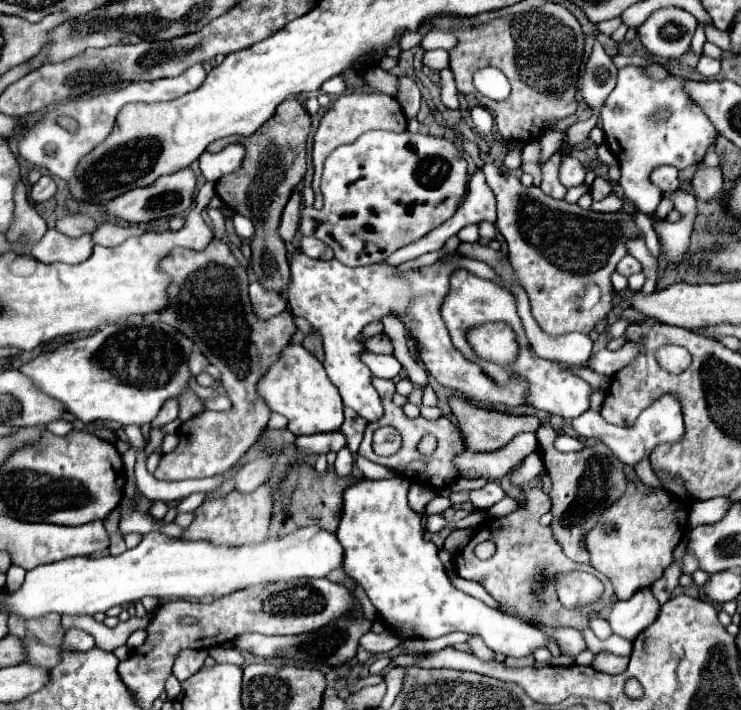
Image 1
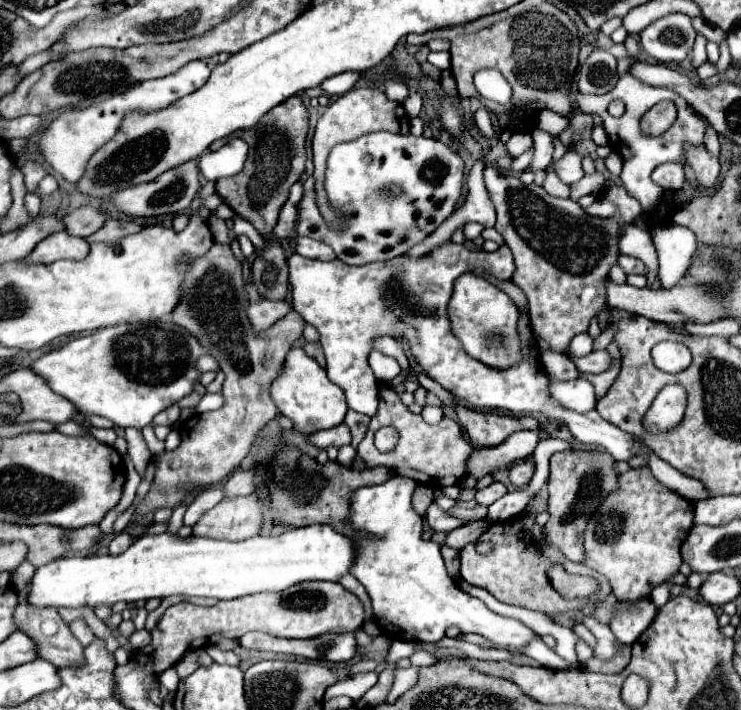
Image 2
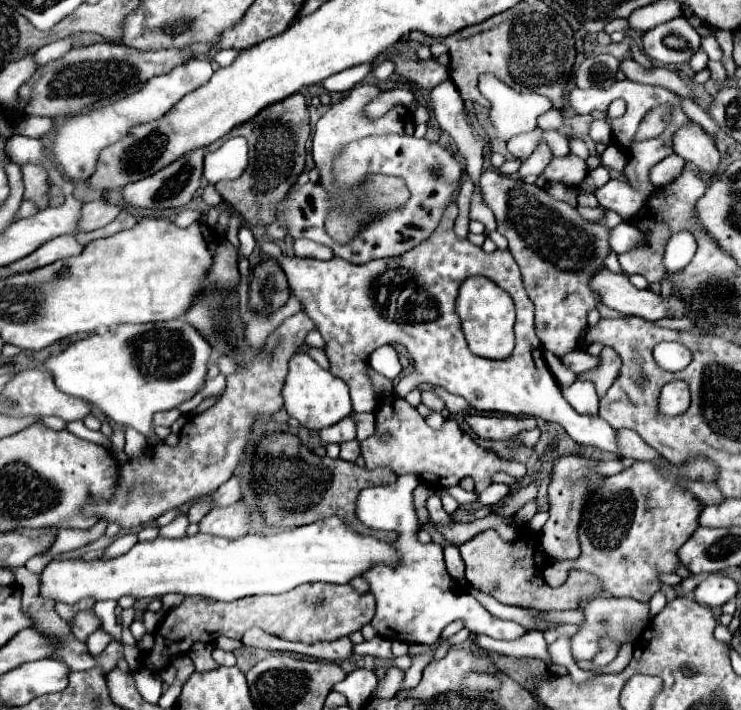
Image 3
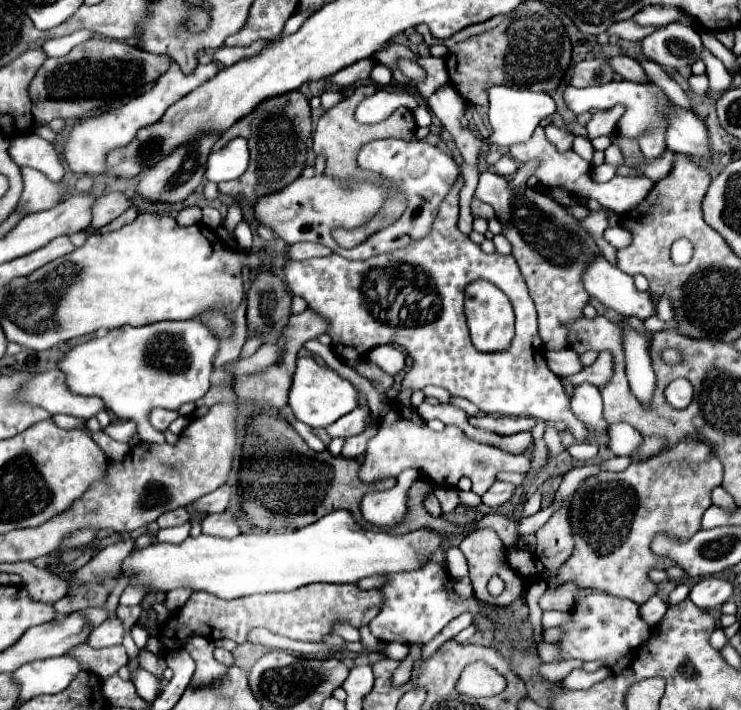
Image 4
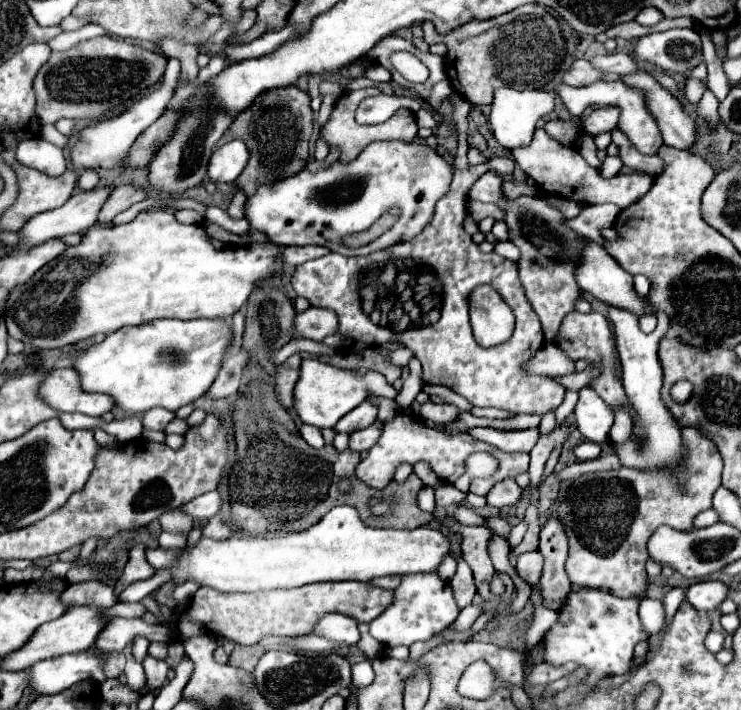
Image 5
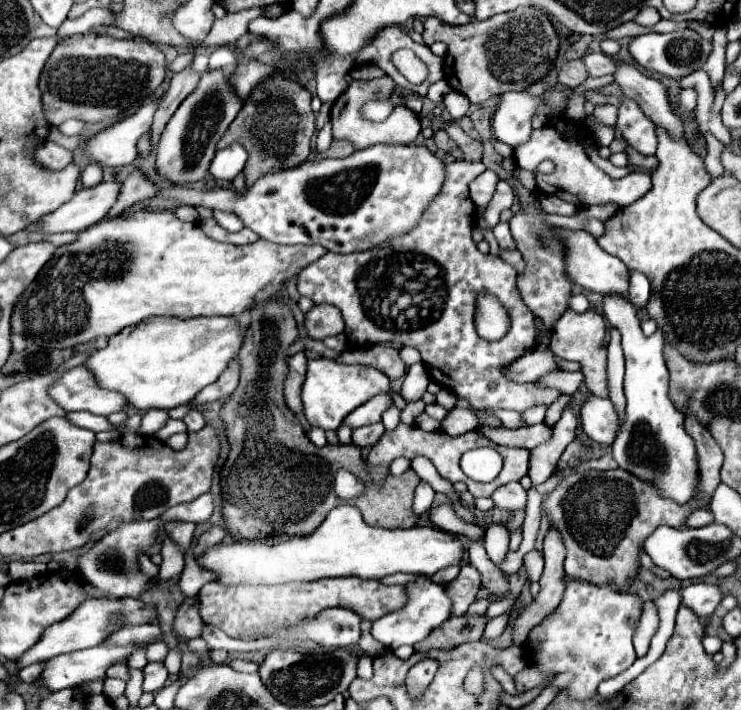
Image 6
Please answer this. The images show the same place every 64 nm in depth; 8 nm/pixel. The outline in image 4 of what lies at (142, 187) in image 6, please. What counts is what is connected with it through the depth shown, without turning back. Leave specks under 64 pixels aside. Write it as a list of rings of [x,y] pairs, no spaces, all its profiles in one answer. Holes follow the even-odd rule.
[[[104,194],[94,202],[90,228],[102,228],[110,224],[116,216],[120,216],[130,206],[130,200],[124,194]]]

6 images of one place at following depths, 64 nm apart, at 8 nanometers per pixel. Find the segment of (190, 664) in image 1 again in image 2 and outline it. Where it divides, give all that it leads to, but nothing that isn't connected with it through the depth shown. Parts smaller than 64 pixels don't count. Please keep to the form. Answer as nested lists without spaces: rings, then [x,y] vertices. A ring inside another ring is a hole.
[[[186,652],[186,656],[182,656],[182,660],[180,660],[174,668],[176,668],[176,672],[178,672],[180,678],[186,678],[186,676],[190,676],[198,666],[200,666],[200,664],[198,664],[198,652]]]

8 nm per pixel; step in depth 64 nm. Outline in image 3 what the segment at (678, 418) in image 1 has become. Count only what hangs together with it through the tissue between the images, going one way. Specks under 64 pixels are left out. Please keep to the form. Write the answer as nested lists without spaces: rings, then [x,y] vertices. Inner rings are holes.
[[[450,204],[442,216],[440,226],[436,232],[418,244],[416,248],[404,252],[402,256],[394,258],[380,258],[372,260],[368,264],[350,264],[346,260],[340,260],[334,256],[332,260],[314,260],[314,258],[300,258],[300,256],[280,256],[282,268],[286,272],[288,284],[292,294],[300,300],[302,312],[310,316],[314,322],[316,330],[322,334],[326,342],[326,356],[330,360],[330,372],[344,380],[350,388],[350,400],[352,400],[352,410],[354,412],[374,412],[376,410],[376,392],[372,388],[372,380],[366,374],[368,372],[368,356],[384,346],[384,344],[402,344],[408,348],[412,360],[414,360],[414,372],[401,378],[400,382],[394,387],[394,394],[399,398],[414,390],[418,384],[438,384],[446,388],[450,394],[462,396],[470,402],[472,408],[480,412],[504,412],[512,416],[536,416],[546,422],[558,422],[564,426],[564,430],[570,434],[570,438],[578,444],[584,446],[594,446],[606,452],[612,452],[620,456],[618,450],[618,436],[616,430],[606,424],[600,416],[580,416],[570,408],[570,404],[562,398],[560,388],[556,378],[546,370],[546,362],[542,356],[542,342],[534,334],[534,306],[528,300],[528,294],[522,286],[520,280],[520,268],[510,254],[510,250],[494,250],[494,252],[484,252],[482,248],[470,244],[468,240],[458,240],[452,226],[458,216],[458,206]],[[468,276],[486,276],[494,280],[500,288],[504,288],[514,304],[516,304],[516,348],[510,358],[506,360],[486,360],[480,356],[474,356],[464,340],[464,334],[460,330],[460,320],[454,310],[454,300],[458,296],[458,286],[464,278]],[[676,380],[662,388],[660,400],[658,400],[658,410],[662,412],[662,416],[682,414],[686,412],[688,406],[690,406],[690,390],[686,382]]]

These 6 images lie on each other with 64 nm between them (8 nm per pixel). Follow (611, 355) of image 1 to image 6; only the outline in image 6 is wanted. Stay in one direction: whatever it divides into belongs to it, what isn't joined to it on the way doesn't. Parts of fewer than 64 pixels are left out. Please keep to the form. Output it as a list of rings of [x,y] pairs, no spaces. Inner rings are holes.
[[[544,348],[518,358],[508,368],[508,376],[510,380],[516,380],[516,382],[534,382],[554,370],[562,370],[562,368],[558,366],[554,352],[550,352],[550,348]]]

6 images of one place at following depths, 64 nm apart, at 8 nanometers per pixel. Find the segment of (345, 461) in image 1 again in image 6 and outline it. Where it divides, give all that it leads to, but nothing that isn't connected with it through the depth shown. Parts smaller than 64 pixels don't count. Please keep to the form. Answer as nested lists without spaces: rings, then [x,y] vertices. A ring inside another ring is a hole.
[[[380,422],[368,424],[352,432],[352,444],[358,448],[368,448],[368,446],[374,446],[382,434],[384,434],[384,426]]]

